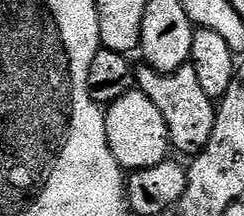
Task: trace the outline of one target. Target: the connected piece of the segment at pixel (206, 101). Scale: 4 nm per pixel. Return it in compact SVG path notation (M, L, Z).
M146 63L140 66L140 69L138 66L134 70L135 85L138 92L147 96L152 101L153 107L161 111L165 127L169 131L172 150L176 154L184 153L187 159L195 158L201 151L205 151L205 143L209 143L213 135L216 102L209 95L205 95L197 71L193 71L190 63L177 67L177 71L172 73L162 73Z

